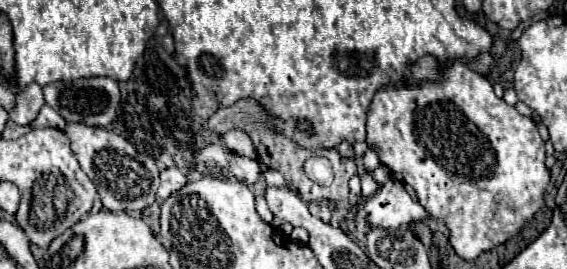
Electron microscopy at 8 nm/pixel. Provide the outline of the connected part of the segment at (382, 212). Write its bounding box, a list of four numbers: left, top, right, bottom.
[362,179,428,229]

